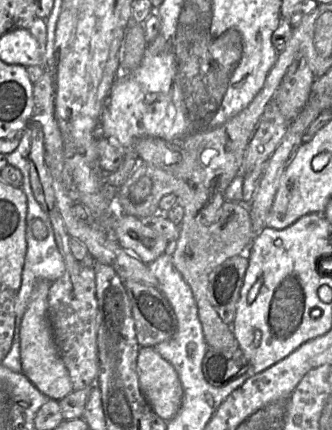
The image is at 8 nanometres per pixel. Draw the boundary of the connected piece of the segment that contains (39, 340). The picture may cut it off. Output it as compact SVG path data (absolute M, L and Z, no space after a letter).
M38 281L20 325L22 373L48 399L61 400L74 391L69 373L61 359L48 318L48 294L52 282Z

